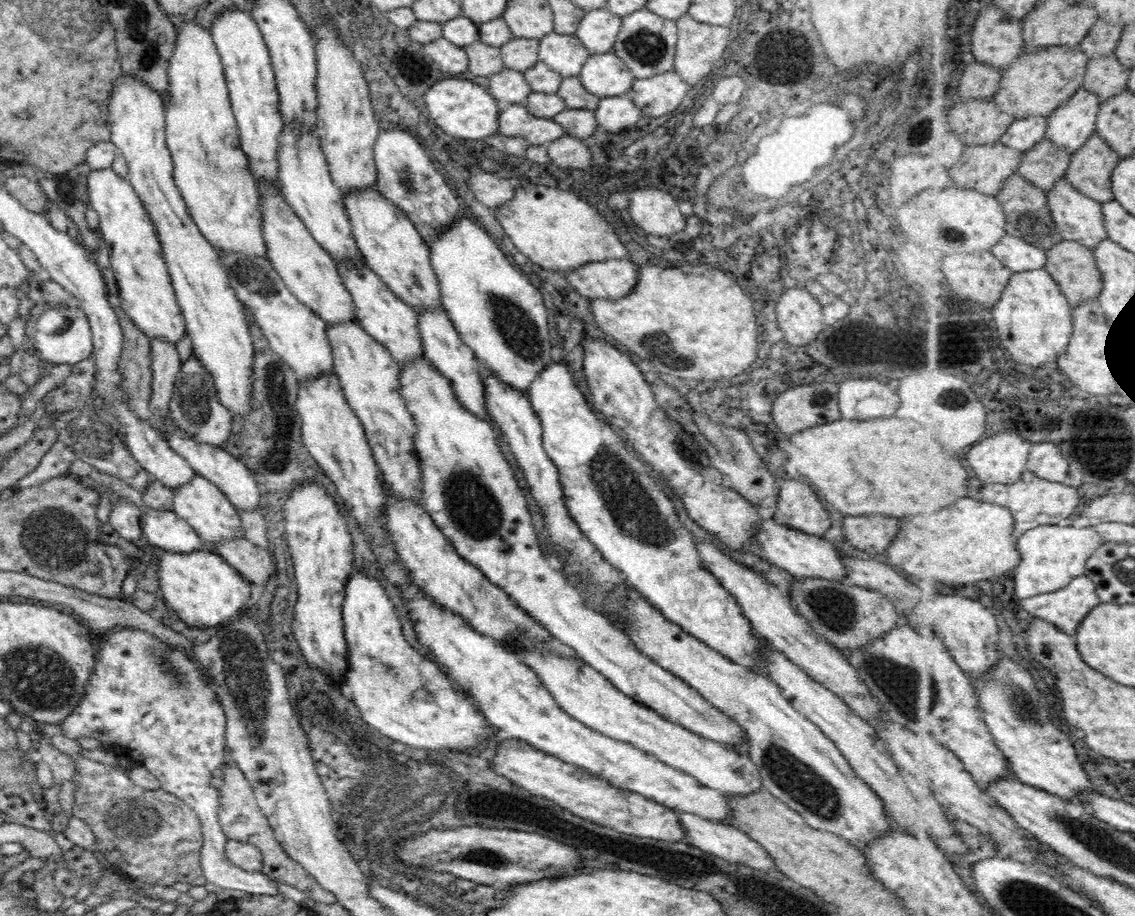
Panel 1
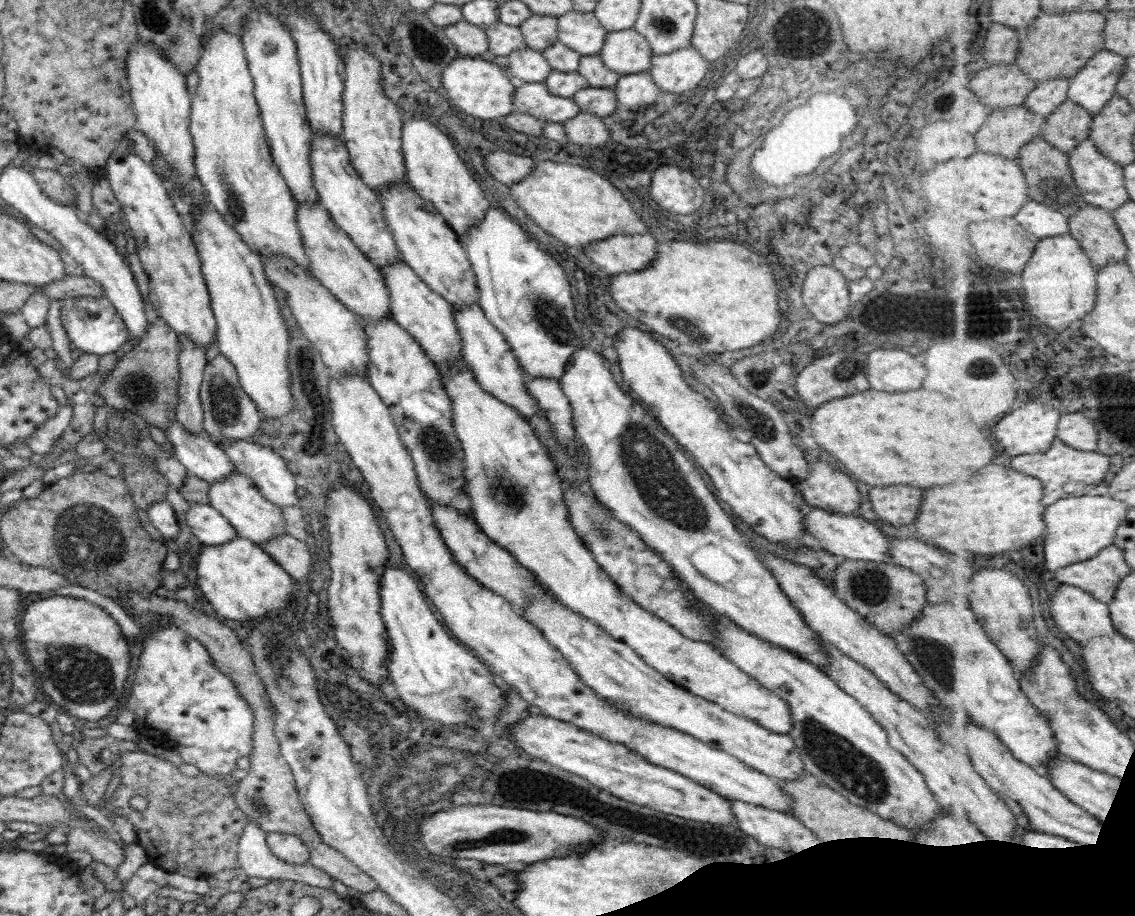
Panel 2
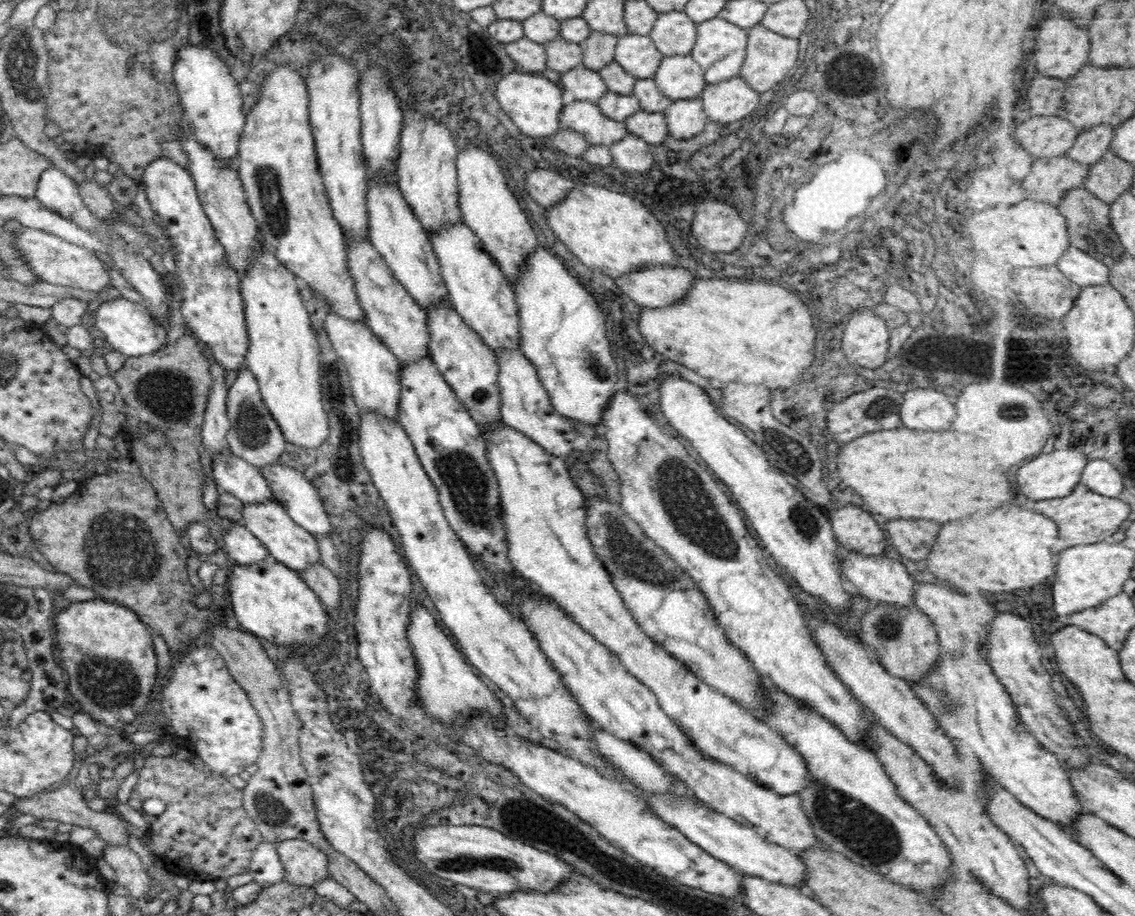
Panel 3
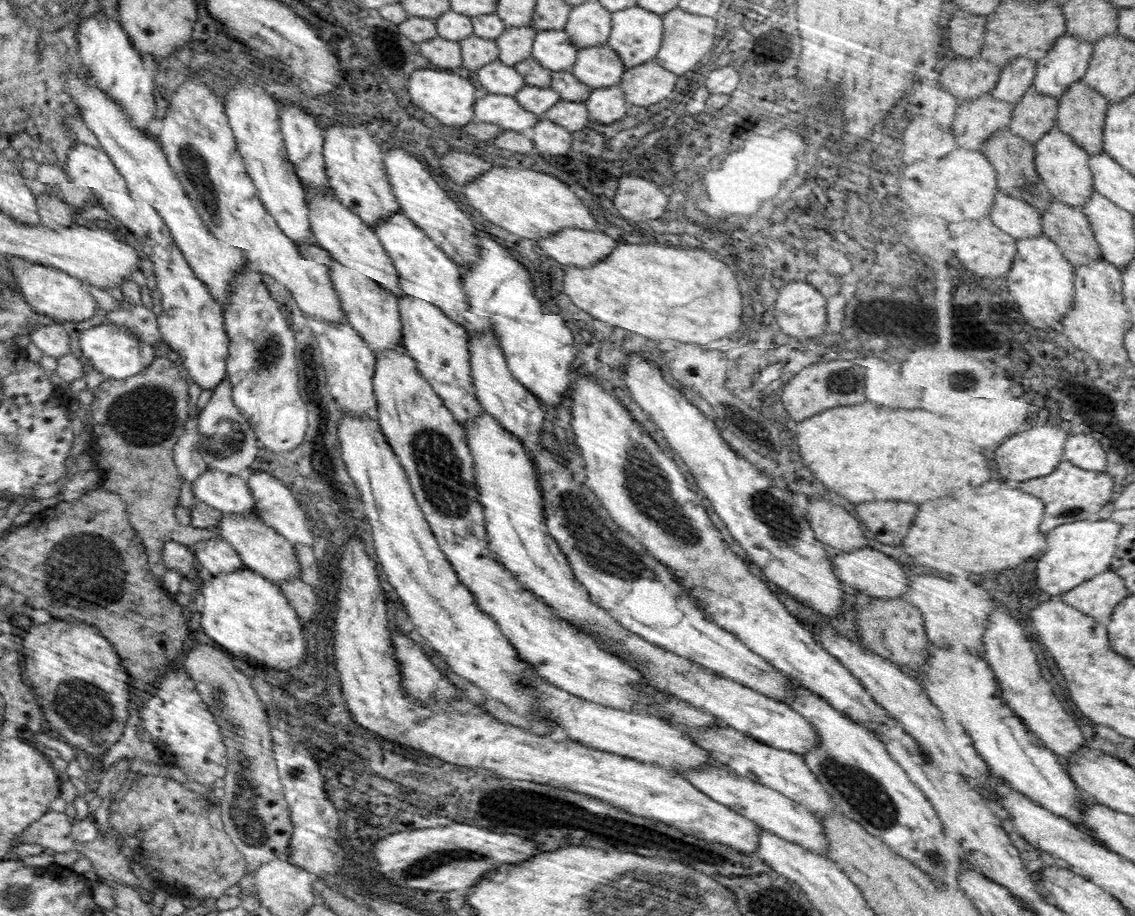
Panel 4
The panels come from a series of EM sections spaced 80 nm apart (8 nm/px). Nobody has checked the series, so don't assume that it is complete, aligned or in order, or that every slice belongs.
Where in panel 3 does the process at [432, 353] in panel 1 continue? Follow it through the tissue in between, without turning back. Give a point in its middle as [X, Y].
[527, 408]

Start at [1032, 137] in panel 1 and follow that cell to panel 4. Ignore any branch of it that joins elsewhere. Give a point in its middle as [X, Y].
[1018, 78]

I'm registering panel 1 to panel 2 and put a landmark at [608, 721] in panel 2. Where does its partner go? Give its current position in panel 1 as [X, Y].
[572, 742]

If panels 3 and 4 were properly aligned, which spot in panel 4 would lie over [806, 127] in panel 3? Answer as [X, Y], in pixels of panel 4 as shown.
[728, 103]

